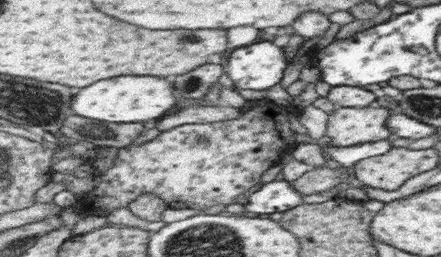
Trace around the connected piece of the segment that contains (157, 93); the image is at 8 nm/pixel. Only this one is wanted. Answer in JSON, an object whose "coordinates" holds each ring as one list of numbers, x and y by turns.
{"coordinates":[[120,76,110,80,100,80,76,94,72,102,74,114,89,119,111,123,148,122,164,116,178,102,176,87,162,76]]}

